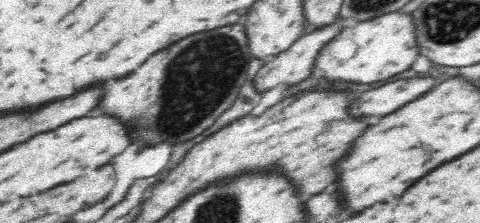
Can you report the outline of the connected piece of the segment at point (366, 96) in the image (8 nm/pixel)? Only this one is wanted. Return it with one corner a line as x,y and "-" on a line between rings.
420,76
408,78
408,80
396,80
390,84
384,84
376,90
368,90
360,94
360,102
356,106
358,114
368,116
380,116
390,114
404,104
420,98
428,90
436,86
436,78
420,78

